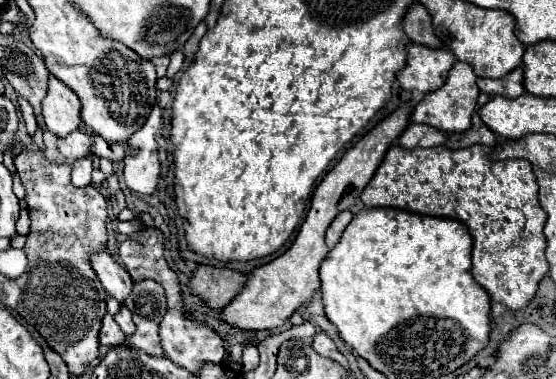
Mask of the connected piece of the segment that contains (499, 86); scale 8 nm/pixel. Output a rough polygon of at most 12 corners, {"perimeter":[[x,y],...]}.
{"perimeter":[[523,68],[499,80],[481,78],[479,92],[517,98],[525,92]]}

